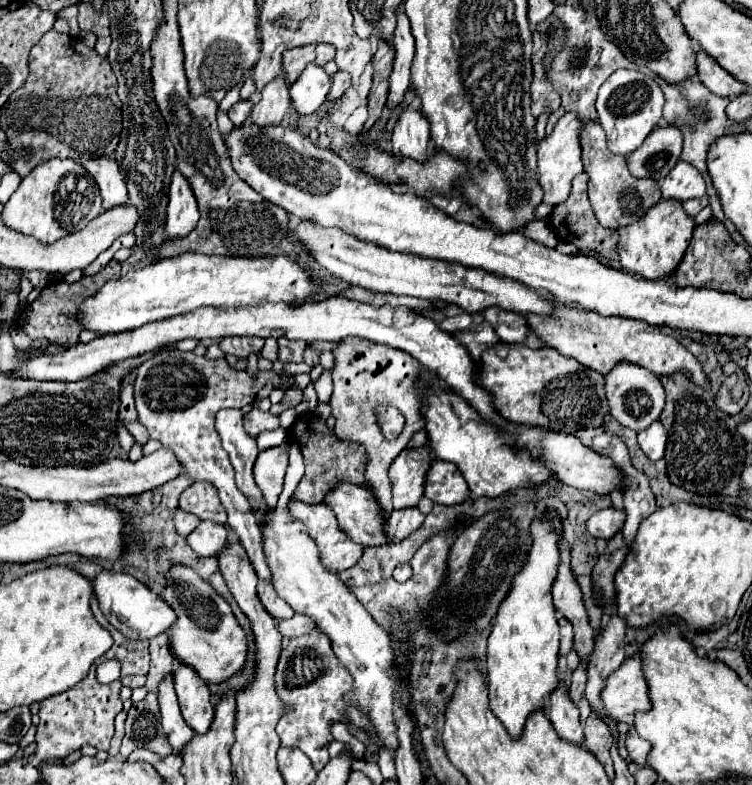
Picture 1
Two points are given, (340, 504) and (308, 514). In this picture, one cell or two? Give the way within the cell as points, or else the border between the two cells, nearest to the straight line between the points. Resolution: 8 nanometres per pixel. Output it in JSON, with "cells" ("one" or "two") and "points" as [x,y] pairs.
{"cells":"two","points":[[323,502],[326,507],[329,507],[334,512],[339,528],[352,541],[364,546]]}

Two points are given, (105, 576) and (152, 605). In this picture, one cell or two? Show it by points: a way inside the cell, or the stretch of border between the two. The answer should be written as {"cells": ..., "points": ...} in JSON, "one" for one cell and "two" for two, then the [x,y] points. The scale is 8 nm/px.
{"cells":"one","points":[[141,604]]}

